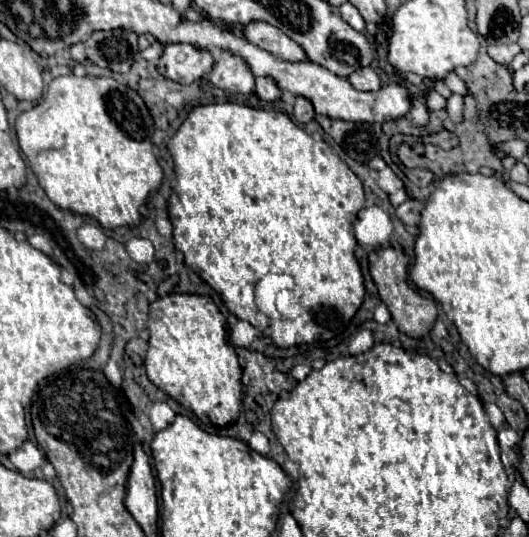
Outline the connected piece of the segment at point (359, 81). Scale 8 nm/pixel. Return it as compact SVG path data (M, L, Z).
M371 66L361 68L361 70L355 70L355 72L349 76L349 82L351 82L357 90L379 90L379 88L381 88L381 80L379 80L379 76L375 74L375 70L373 70Z

